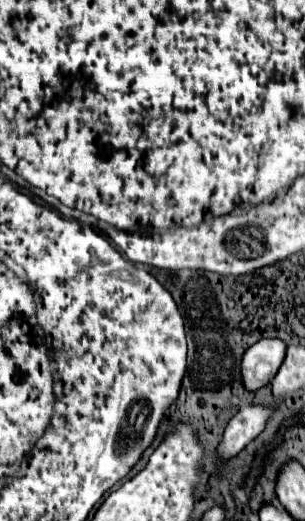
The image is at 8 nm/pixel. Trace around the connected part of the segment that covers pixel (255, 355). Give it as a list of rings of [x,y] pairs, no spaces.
[[[260,339],[242,357],[242,381],[246,391],[258,391],[278,373],[286,355],[286,343],[280,339]]]

